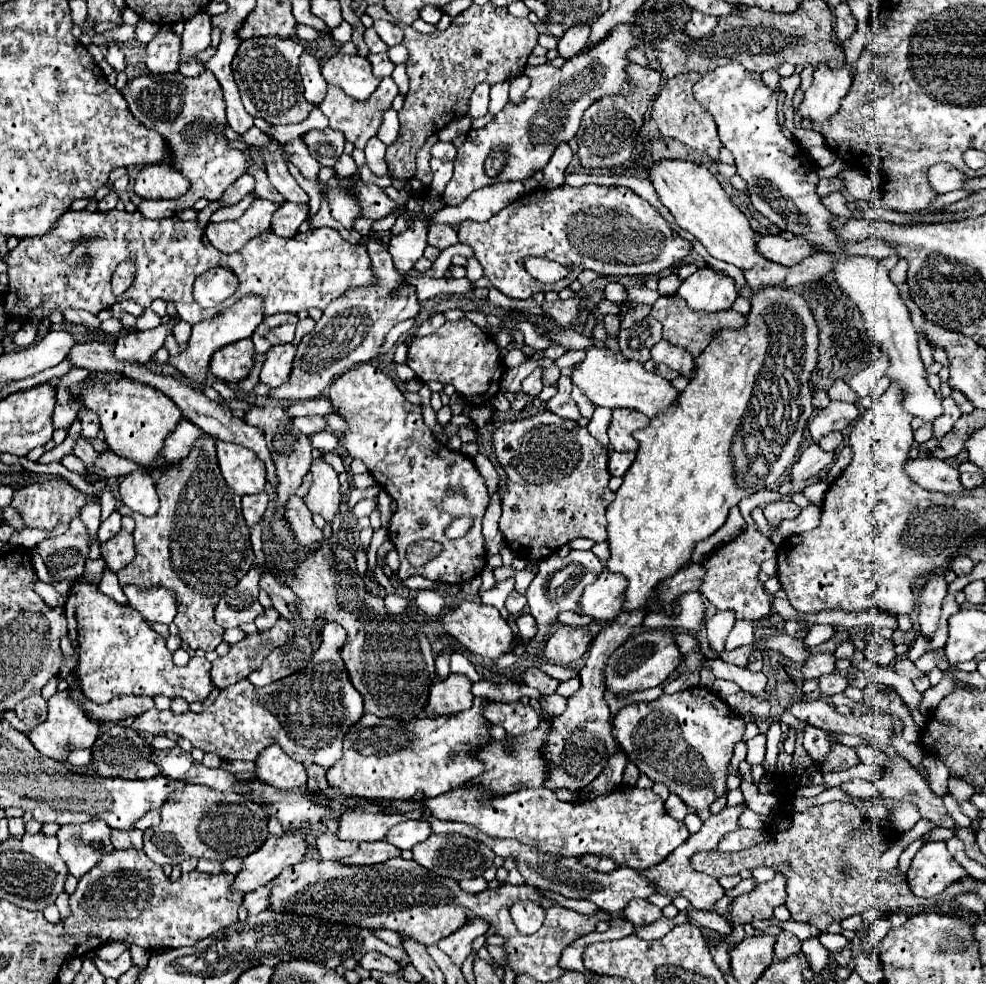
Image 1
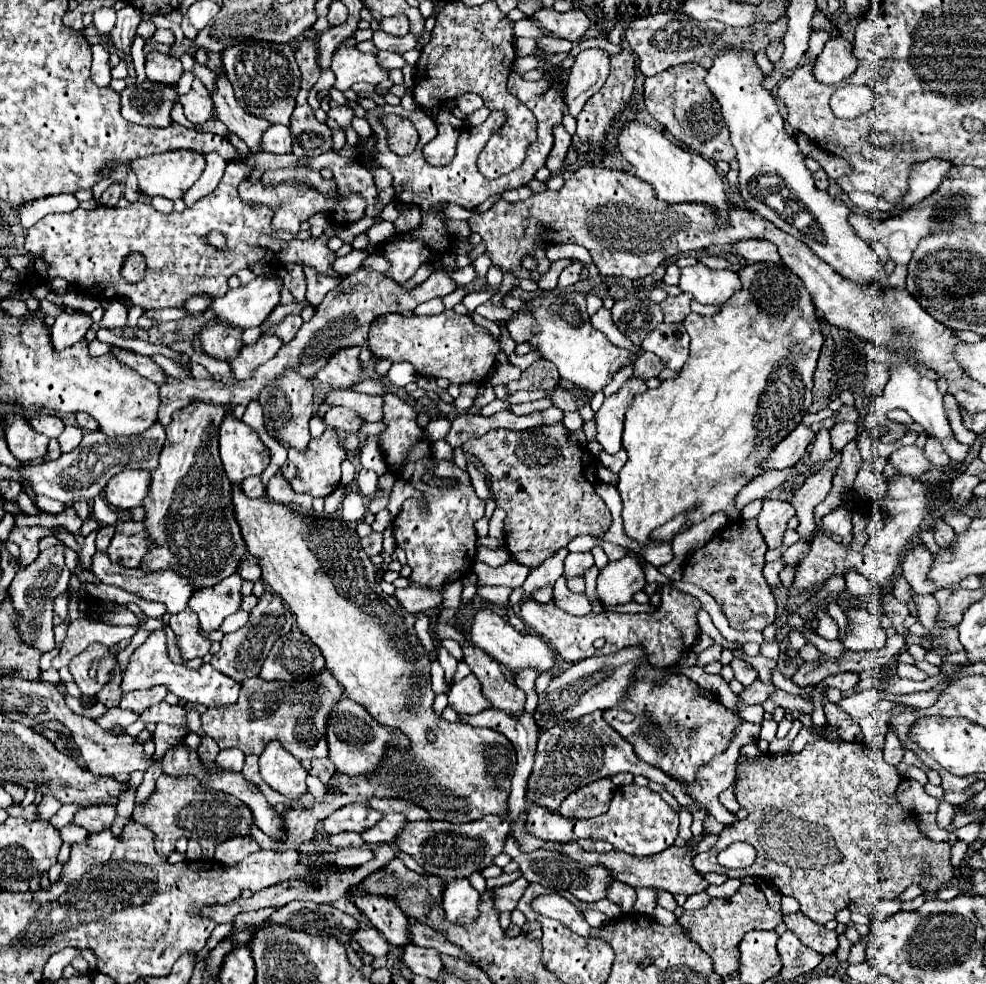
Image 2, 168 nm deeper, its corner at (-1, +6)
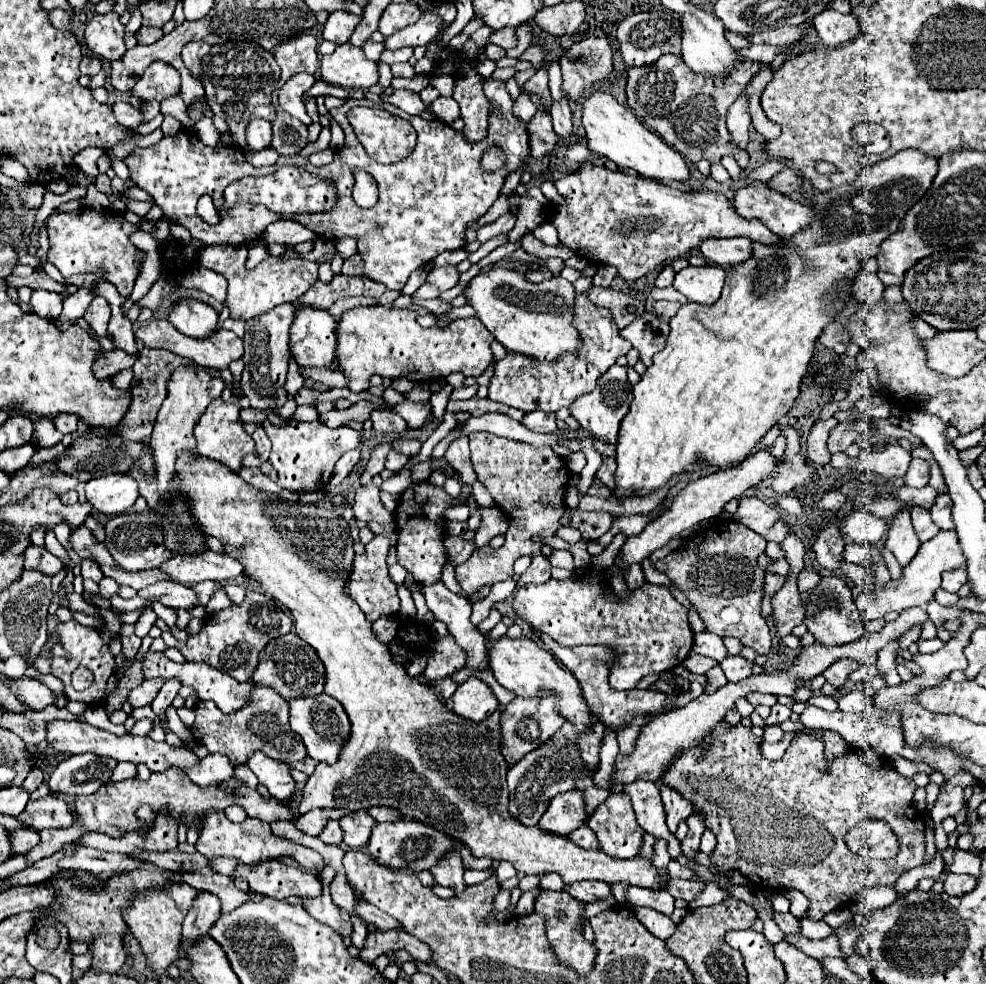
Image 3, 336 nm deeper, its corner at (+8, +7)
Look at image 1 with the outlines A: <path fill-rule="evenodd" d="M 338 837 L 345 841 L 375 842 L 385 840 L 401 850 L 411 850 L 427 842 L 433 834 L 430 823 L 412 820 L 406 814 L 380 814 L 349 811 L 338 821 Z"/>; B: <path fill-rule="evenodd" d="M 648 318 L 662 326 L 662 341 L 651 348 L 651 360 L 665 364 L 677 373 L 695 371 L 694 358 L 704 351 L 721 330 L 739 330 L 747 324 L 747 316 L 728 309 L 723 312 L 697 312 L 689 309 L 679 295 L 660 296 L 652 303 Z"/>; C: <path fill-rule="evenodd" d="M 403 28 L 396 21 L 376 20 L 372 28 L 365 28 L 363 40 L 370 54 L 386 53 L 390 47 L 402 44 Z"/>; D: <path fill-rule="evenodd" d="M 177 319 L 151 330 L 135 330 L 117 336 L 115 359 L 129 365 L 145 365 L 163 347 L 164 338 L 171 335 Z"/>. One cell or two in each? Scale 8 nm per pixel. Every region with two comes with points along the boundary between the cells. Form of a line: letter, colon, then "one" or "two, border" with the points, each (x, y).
A: two, border (408, 819), (395, 824), (386, 833), (385, 839)
B: two, border (662, 340), (667, 340), (672, 344), (681, 346), (693, 358)
C: two, border (371, 28), (380, 38), (389, 48)
D: one

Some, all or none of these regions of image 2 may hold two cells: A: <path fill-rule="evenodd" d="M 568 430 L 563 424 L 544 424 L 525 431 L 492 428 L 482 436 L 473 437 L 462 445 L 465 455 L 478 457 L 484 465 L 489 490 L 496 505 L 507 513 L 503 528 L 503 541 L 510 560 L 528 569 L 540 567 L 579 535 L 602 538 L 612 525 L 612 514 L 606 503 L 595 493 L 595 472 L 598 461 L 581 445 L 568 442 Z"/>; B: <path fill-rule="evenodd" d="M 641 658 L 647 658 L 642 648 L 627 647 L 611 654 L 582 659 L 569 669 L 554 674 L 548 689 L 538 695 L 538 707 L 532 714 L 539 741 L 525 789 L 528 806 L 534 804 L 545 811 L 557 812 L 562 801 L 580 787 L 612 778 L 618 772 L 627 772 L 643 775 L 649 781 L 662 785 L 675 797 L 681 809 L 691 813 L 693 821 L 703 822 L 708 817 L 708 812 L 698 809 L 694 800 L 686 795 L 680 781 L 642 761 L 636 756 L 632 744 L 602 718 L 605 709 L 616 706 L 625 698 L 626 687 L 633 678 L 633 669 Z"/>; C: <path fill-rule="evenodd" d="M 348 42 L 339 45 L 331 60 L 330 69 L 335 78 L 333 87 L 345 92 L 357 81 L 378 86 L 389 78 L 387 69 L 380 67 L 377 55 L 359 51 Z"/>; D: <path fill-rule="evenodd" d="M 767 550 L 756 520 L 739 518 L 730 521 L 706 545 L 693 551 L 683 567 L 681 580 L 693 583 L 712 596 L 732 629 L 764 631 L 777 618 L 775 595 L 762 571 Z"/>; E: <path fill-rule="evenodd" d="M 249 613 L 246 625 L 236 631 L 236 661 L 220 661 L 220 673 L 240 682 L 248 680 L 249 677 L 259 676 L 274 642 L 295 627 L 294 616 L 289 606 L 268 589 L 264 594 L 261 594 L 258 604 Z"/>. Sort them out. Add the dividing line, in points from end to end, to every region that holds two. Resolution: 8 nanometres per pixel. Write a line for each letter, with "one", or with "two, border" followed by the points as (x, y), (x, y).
A: one
B: two, border (602, 712), (596, 709), (575, 719), (568, 720), (563, 724), (558, 724), (539, 734)
C: one
D: one
E: one

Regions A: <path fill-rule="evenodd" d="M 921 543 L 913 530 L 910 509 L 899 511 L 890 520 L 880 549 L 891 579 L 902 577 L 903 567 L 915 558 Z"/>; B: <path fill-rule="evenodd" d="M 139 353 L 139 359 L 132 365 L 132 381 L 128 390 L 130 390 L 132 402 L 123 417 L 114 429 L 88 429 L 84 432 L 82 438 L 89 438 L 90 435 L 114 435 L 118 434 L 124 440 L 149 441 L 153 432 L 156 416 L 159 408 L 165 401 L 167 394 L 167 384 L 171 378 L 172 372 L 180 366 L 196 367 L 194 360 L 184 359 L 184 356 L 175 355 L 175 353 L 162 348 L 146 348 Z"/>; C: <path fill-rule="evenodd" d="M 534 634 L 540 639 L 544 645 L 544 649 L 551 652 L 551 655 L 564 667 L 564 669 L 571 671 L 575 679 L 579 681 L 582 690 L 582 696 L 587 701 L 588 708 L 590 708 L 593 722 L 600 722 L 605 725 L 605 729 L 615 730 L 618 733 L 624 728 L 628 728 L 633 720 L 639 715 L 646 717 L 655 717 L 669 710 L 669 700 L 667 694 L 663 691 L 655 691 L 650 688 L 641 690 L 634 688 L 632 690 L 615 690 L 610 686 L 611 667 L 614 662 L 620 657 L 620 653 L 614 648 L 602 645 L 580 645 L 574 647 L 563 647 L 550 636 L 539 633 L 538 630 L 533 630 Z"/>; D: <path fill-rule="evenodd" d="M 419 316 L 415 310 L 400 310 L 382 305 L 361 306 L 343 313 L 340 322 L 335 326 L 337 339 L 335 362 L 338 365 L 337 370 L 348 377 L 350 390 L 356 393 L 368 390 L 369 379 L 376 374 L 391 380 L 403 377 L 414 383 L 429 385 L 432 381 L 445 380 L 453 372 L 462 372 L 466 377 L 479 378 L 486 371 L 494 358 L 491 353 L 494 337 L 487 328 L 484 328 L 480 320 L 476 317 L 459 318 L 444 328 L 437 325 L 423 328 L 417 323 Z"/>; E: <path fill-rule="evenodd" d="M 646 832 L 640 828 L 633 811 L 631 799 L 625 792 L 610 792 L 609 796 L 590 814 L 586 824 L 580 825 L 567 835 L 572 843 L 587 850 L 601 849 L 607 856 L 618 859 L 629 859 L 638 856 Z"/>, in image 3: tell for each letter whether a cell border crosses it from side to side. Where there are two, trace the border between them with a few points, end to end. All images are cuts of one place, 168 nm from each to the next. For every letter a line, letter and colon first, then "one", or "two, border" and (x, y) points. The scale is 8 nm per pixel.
A: two, border (882, 546), (888, 549), (902, 567)
B: one
C: one
D: one
E: two, border (586, 823), (596, 836), (599, 848)

